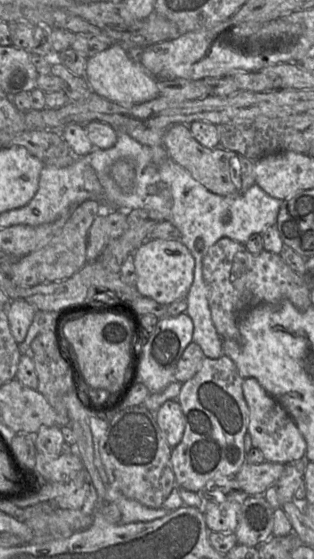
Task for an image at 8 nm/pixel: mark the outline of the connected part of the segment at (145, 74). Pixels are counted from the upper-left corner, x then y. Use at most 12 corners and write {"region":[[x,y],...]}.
{"region":[[119,43],[88,57],[92,92],[123,107],[159,96]]}

